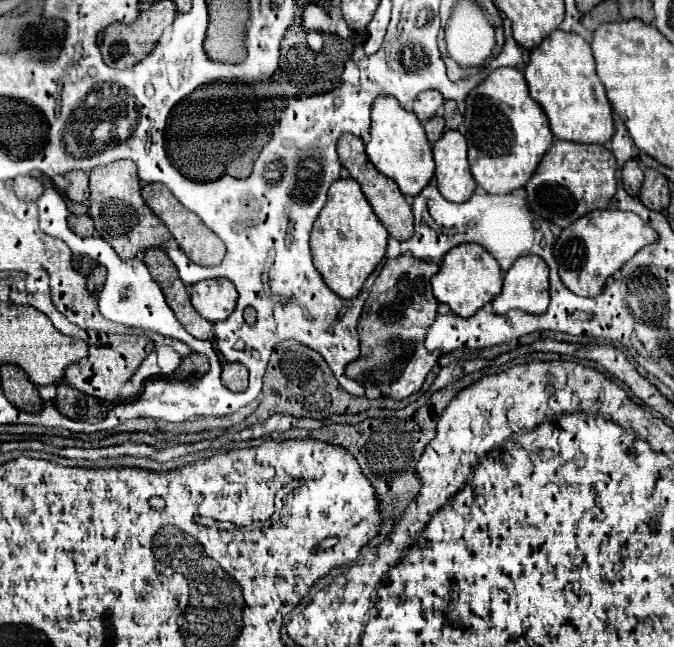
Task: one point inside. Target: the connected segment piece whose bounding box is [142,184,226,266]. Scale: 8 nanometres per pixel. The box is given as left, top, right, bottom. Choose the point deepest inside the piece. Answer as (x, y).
(196, 240)

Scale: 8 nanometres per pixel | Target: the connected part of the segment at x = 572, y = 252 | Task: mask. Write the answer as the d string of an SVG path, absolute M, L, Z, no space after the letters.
M598 210L582 216L582 220L576 220L570 228L562 230L560 238L554 244L554 256L560 266L558 272L564 286L576 296L594 298L602 292L606 280L614 272L618 272L638 250L656 240L656 230L636 214L622 210Z

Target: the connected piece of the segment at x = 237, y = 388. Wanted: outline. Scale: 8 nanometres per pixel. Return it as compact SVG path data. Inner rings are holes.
M224 364L222 384L232 392L242 392L248 388L248 368L244 364Z

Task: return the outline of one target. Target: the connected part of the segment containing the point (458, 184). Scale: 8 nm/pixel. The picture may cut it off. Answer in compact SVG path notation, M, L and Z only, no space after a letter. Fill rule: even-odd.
M448 130L432 150L440 194L450 202L466 202L476 190L476 182L466 160L466 138L456 130Z

